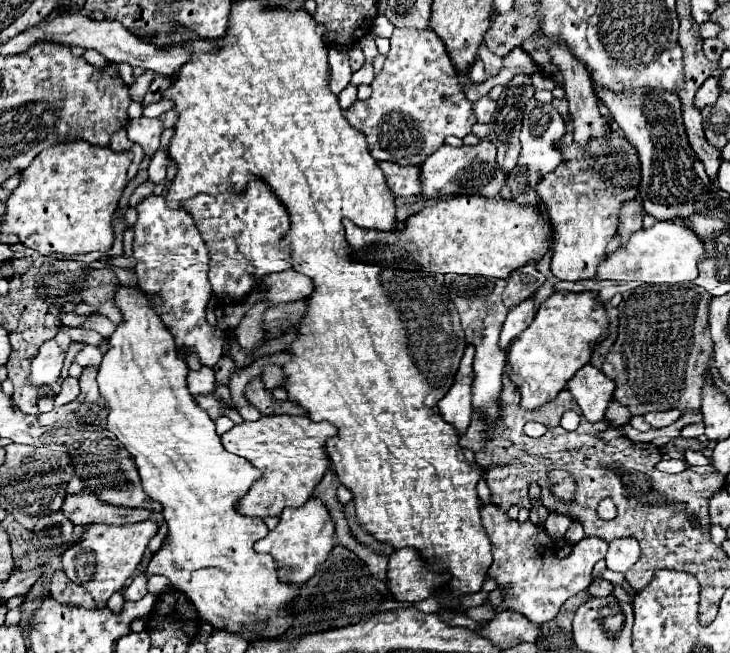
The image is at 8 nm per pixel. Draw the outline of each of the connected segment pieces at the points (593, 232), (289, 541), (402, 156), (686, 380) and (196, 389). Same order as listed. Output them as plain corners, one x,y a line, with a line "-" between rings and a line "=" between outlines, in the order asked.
567,129
565,137
561,139
561,153
563,153
563,165
559,165
553,173
547,173
541,183
537,185
537,195
545,201
549,221
553,225
553,257
551,257
551,273
559,281
583,281
583,279
595,279
597,267
601,261
607,259
607,245
613,239
617,231
617,217
621,201
633,199
637,195
639,187
639,161
637,151
615,131
613,133
613,145
605,145
605,141
591,141
589,149
581,149
573,141
571,129
=
309,499
305,505
297,509
283,509
283,513
279,515
279,525
273,531
269,531
267,537
255,543
255,551
273,555
273,559
277,561
279,579
283,583
301,585
309,577
313,577
317,567
331,553
335,545
333,533
335,533
335,525
329,517
327,507
319,499
=
395,29
391,35
391,51
385,57
383,71
375,75
373,83
373,95
367,101
355,101
347,111
347,121
365,133
367,143
373,147
375,143
375,161
393,161
397,165
421,165
433,151
443,145
445,137
465,137
471,133
471,127
475,123
471,103
461,93
459,75
453,69
445,45
441,39
431,31
415,31
415,29
=
647,285
647,287
637,287
633,291
623,293
623,301
619,305
617,339
615,339
613,347
609,349
609,353
605,355
603,373
615,381
615,399
619,403
623,403
631,411
631,415
643,415
649,411
669,411
669,409
679,409
681,413
699,411
699,407
701,407
701,369
705,369
705,365
709,365
709,355
713,353
713,341
711,341
709,327
707,327
707,301
709,299
711,299
711,295
701,291
697,285
691,285
691,287
669,287
669,285
649,287
=
201,367
199,371
191,371
189,377
187,377
187,385
189,385
189,391
193,395
207,395
207,393
213,393
215,391
215,375
213,375
213,369
211,367

